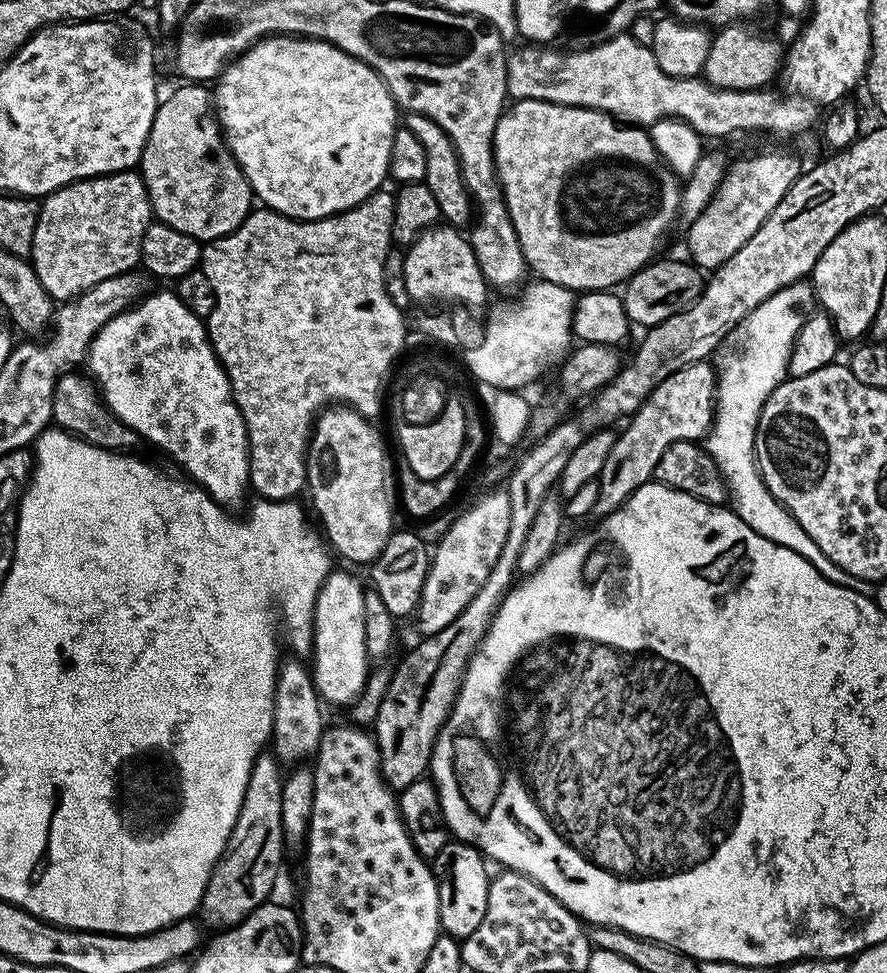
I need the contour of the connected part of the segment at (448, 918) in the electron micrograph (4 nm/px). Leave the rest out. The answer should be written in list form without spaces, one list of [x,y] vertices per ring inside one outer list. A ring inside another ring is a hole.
[[[450,842],[434,858],[440,926],[447,935],[464,941],[482,923],[486,914],[486,898],[490,883],[489,865],[473,844]],[[485,864],[485,865],[484,865]]]

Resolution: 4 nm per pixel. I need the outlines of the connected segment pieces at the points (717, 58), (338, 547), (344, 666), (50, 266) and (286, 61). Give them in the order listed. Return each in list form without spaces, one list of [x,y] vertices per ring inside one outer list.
[[[747,23],[727,25],[712,36],[712,45],[710,54],[706,54],[706,66],[702,76],[708,83],[713,84],[715,88],[722,90],[754,90],[755,88],[769,87],[772,79],[779,77],[782,72],[782,65],[786,55],[785,49],[780,49],[780,44],[772,36],[759,36],[754,29],[748,28]]]
[[[329,406],[316,417],[308,445],[307,495],[312,495],[312,504],[324,523],[323,535],[337,557],[345,556],[356,564],[371,565],[392,537],[392,515],[398,512],[398,476],[388,457],[388,448],[367,416],[358,414],[347,406]]]
[[[333,570],[325,578],[320,587],[320,593],[316,599],[316,609],[312,619],[312,646],[310,657],[310,675],[313,684],[316,685],[316,693],[321,701],[328,704],[344,704],[351,706],[360,697],[360,691],[364,689],[368,681],[370,661],[366,654],[366,626],[364,625],[364,590],[365,585],[359,584],[348,572]]]
[[[139,171],[94,176],[59,188],[57,192],[43,197],[38,226],[34,230],[30,263],[38,274],[38,282],[42,282],[42,286],[52,295],[53,301],[63,302],[89,292],[95,284],[106,278],[133,271],[140,264],[142,234],[153,220],[148,191]]]
[[[270,36],[267,40],[260,40],[254,47],[248,48],[241,56],[237,56],[220,73],[214,84],[214,115],[220,121],[224,140],[228,143],[228,148],[238,162],[238,166],[244,171],[255,199],[263,207],[281,212],[284,216],[295,220],[321,220],[327,216],[337,216],[339,212],[358,206],[367,196],[373,196],[375,192],[381,191],[383,184],[380,183],[388,176],[390,146],[398,127],[396,112],[398,113],[396,101],[388,93],[388,88],[380,75],[371,66],[346,54],[342,49],[328,44],[325,40],[310,40],[303,36]]]

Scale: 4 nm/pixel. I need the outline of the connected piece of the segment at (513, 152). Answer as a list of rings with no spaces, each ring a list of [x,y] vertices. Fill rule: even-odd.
[[[518,100],[500,117],[498,126],[494,130],[492,149],[496,159],[496,173],[504,191],[504,201],[508,207],[510,222],[514,222],[514,230],[518,234],[518,242],[522,246],[524,261],[533,273],[536,272],[535,275],[539,279],[549,280],[558,286],[573,290],[615,289],[627,282],[639,268],[644,268],[647,264],[652,263],[654,257],[659,253],[656,251],[659,250],[664,235],[671,230],[672,223],[677,223],[682,191],[681,181],[676,173],[664,163],[654,142],[643,127],[621,122],[611,116],[609,112],[599,112],[593,108],[566,106],[554,102],[542,102],[541,100]]]

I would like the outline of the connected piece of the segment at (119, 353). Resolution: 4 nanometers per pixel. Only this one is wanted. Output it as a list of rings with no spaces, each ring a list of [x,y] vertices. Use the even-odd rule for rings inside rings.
[[[175,291],[154,292],[110,318],[106,326],[96,331],[86,353],[87,375],[94,381],[103,404],[130,426],[130,430],[137,432],[141,441],[148,443],[149,440],[174,463],[181,464],[183,475],[199,484],[217,504],[240,504],[244,500],[244,491],[247,493],[250,488],[248,431],[232,397],[228,376],[208,340],[205,321],[193,314],[176,297]]]

